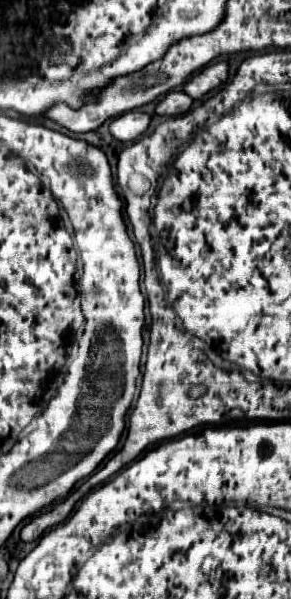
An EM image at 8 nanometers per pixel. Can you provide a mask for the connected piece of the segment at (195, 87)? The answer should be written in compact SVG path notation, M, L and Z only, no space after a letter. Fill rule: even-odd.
M226 61L212 63L192 75L192 79L184 85L184 93L188 93L194 99L202 99L212 89L222 87L226 79L228 79L228 63Z

